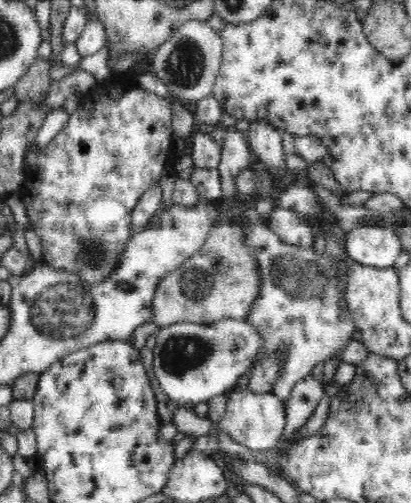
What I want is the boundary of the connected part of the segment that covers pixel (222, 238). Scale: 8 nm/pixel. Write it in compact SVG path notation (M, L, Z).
M217 226L207 236L203 246L185 260L180 270L173 270L171 276L165 276L158 285L153 304L153 322L157 326L165 327L175 322L193 322L195 324L209 324L223 319L243 319L258 300L261 293L259 267L255 257L251 255L251 247L243 243L246 232L241 226Z

